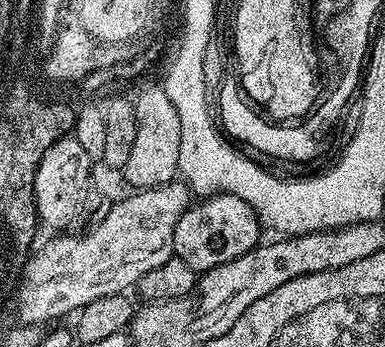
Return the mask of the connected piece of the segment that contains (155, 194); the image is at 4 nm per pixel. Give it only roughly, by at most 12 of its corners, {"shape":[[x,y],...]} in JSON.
{"shape":[[163,183],[57,234],[18,282],[20,323],[45,325],[135,288],[173,258],[194,202]]}

